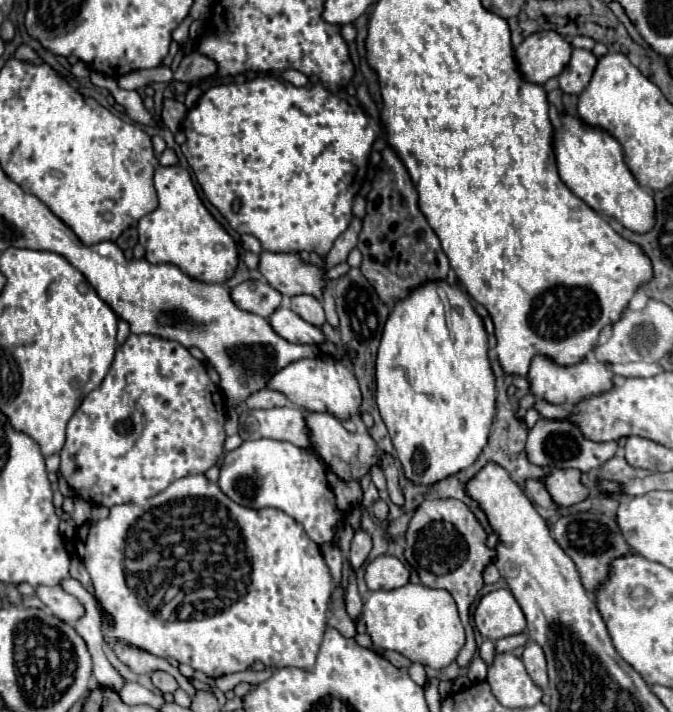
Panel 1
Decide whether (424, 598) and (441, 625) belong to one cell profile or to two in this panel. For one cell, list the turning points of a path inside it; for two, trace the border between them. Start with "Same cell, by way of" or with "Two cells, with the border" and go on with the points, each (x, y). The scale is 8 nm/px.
Same cell, by way of (435, 613)

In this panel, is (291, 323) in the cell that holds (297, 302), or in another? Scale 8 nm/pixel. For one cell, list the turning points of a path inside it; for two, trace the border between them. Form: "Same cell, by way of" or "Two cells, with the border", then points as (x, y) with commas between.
Two cells, with the border (287, 305), (288, 309), (301, 316), (305, 322), (309, 322), (309, 324), (322, 329)

